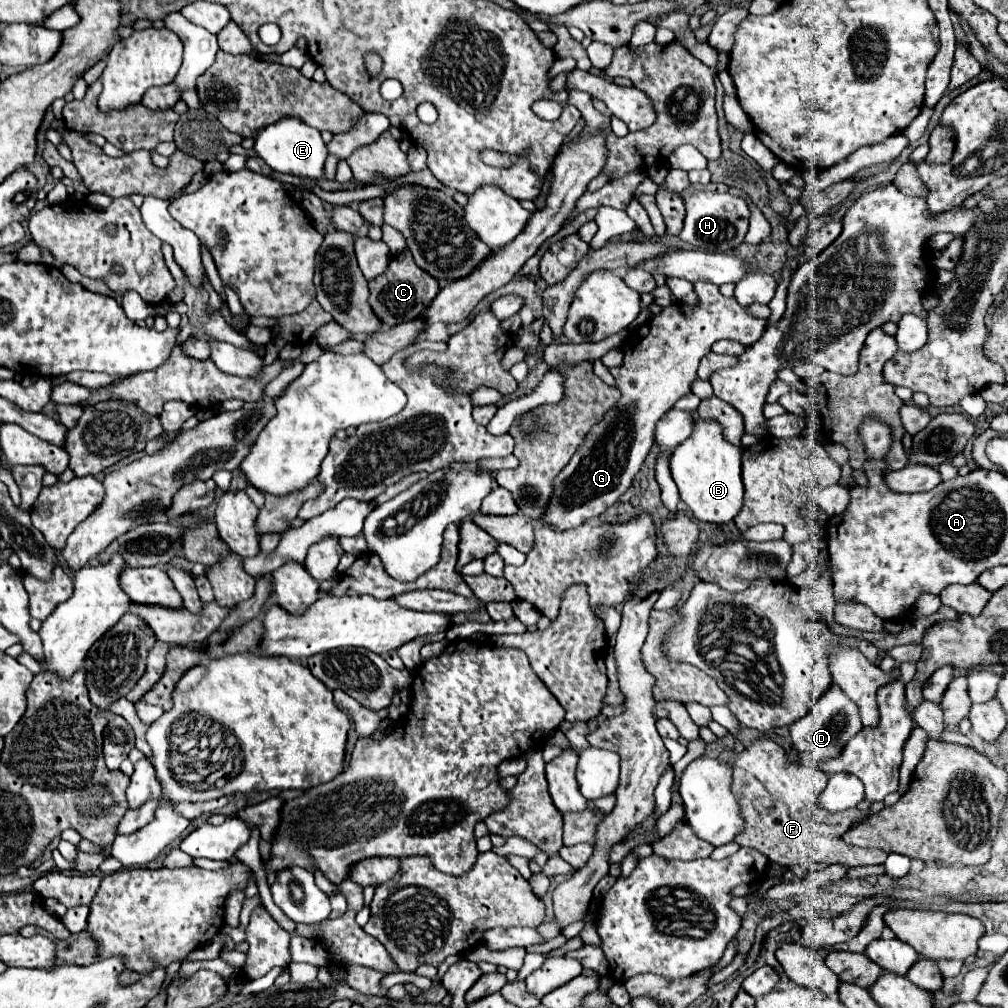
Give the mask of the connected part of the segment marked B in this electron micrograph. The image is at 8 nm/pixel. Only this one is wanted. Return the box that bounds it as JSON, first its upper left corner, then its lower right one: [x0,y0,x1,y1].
[671,417,743,525]

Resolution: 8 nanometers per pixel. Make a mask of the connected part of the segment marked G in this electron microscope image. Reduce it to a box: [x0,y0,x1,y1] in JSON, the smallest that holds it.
[543,281,767,531]

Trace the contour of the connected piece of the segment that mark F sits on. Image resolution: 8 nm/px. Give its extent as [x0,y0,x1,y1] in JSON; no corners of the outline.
[723,739,887,867]

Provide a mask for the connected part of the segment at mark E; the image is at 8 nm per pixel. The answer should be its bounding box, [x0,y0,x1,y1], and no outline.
[255,119,329,179]

